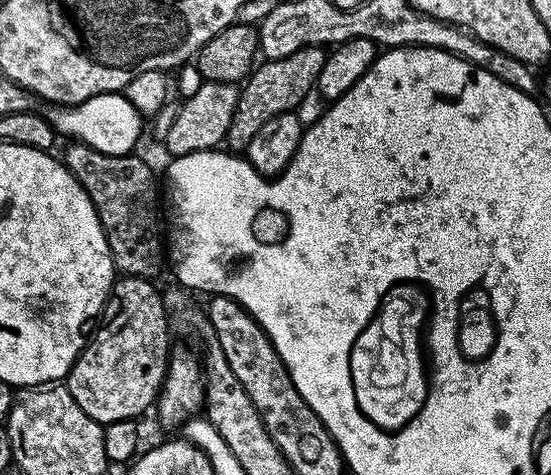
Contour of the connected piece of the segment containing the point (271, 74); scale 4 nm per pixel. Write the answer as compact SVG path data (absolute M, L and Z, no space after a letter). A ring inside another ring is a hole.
M304 47L295 49L295 53L287 53L287 57L265 59L262 67L254 66L244 82L240 84L235 105L235 117L231 117L231 127L225 134L224 146L233 153L244 152L245 147L251 145L251 137L255 137L255 133L259 133L259 129L263 129L263 125L267 125L267 121L271 121L271 117L279 117L279 113L284 111L297 111L300 103L308 97L309 91L311 95L316 88L319 69L323 69L326 54L327 51L324 47Z

